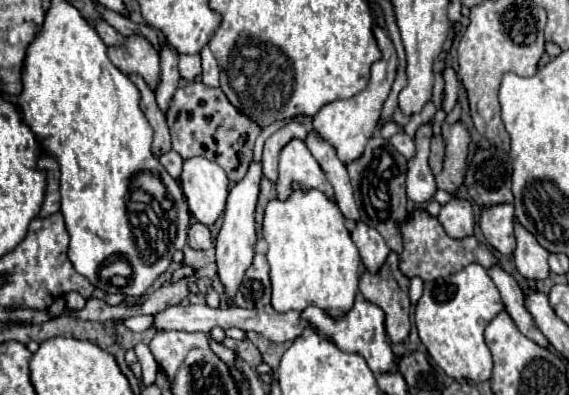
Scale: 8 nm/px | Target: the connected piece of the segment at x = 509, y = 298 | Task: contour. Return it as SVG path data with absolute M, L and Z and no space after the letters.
M500 265L490 267L490 269L488 269L488 275L490 275L490 279L494 281L494 285L498 287L498 291L500 291L500 295L502 295L502 301L504 301L504 305L506 305L506 311L510 313L510 317L514 319L514 323L518 325L518 329L520 329L526 337L530 337L532 341L536 341L538 345L548 347L548 339L546 339L546 337L540 333L540 329L534 325L532 315L530 315L530 311L526 309L526 297L524 297L524 293L522 293L520 285L516 283L516 279L514 279L510 273L506 273Z

